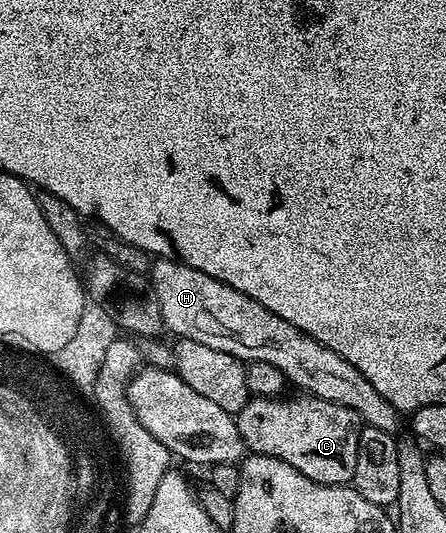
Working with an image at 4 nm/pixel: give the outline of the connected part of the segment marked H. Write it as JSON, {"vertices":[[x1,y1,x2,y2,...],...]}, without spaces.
{"vertices":[[158,258,152,264,149,281,161,308,163,326,175,337,201,341,201,345,209,345,209,349,221,349,221,353,236,355,244,361,277,365,284,380,288,384,296,383,300,392,353,409,368,427,376,427,390,435,398,432,400,412,389,405,345,357,337,357,333,349,301,333,297,325,281,321,277,313,269,313,269,309,253,301,253,297,237,293,237,289,209,277,209,273,201,273,175,259]]}

